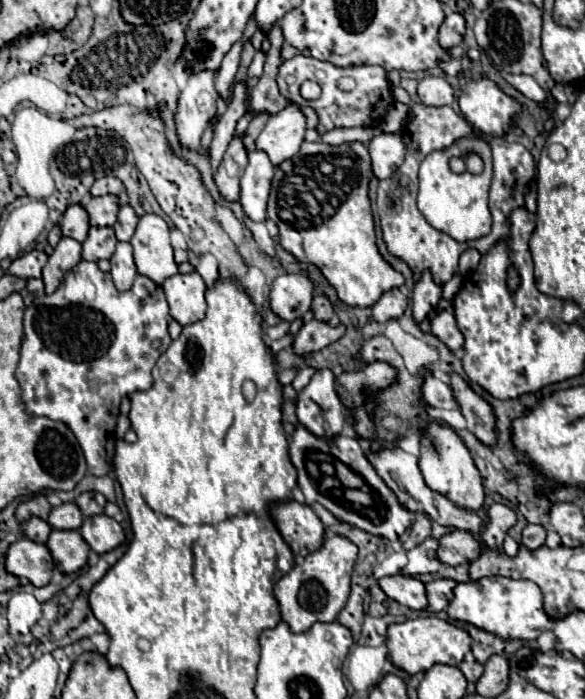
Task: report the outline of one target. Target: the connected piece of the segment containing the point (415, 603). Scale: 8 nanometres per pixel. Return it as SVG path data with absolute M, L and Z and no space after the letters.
M389 575L377 579L377 585L383 589L383 593L397 603L409 607L409 609L425 609L427 607L427 593L425 585L419 579L409 579L405 575Z

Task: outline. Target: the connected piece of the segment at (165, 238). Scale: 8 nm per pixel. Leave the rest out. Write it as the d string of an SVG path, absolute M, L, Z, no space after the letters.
M143 215L129 243L133 245L137 271L157 285L179 273L169 243L169 227L159 215Z

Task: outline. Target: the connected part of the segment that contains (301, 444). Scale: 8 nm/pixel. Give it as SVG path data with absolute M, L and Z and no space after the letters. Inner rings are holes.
M299 425L293 433L291 443L289 443L289 453L291 453L291 463L295 465L295 469L299 473L299 487L305 495L307 505L319 503L339 521L355 525L357 529L371 533L371 535L377 535L377 537L383 537L387 541L397 541L405 533L405 529L411 525L413 513L407 511L399 503L395 493L377 475L375 467L369 463L369 459L363 453L361 443L357 439L339 435L339 437L333 437L333 443L325 443L325 439L311 435L309 431L305 431L305 427ZM337 461L343 463L355 475L355 481L359 479L359 483L363 483L365 489L361 489L361 491L369 493L369 501L361 503L361 501L349 499L351 495L347 495L347 485L339 479L339 475L335 471Z

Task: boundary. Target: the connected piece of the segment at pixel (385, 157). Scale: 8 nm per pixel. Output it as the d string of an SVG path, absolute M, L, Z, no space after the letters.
M381 133L369 141L369 153L373 161L373 173L379 179L391 177L395 169L403 163L403 137L401 133Z

